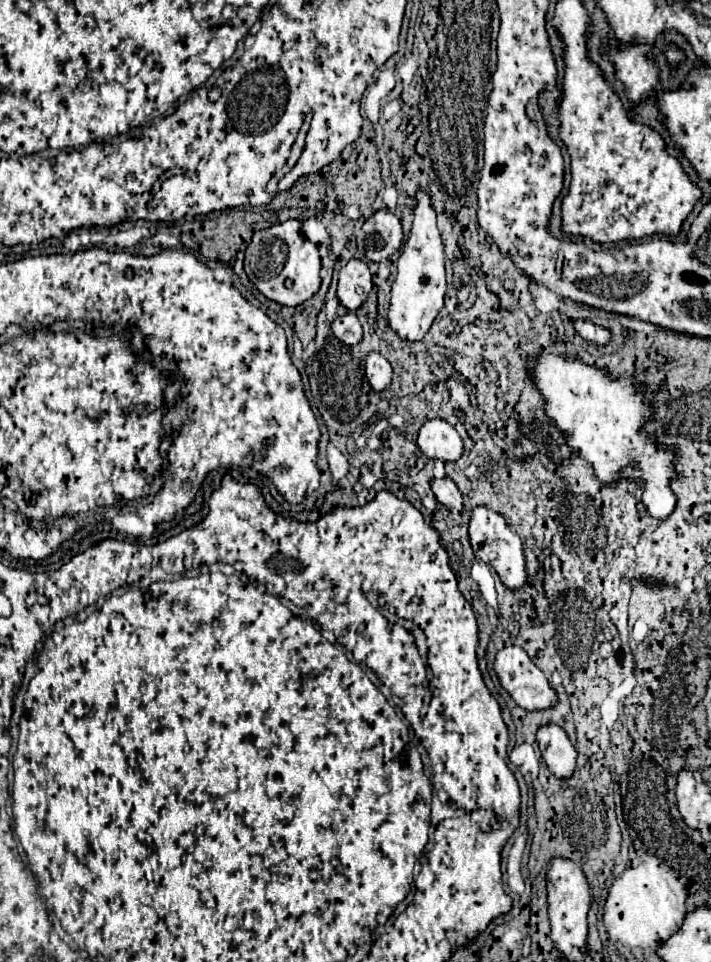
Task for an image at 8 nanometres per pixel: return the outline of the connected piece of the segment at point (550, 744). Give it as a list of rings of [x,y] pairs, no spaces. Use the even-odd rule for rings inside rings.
[[[544,724],[536,732],[536,742],[542,752],[542,760],[550,772],[558,778],[566,778],[574,772],[576,750],[558,724]]]

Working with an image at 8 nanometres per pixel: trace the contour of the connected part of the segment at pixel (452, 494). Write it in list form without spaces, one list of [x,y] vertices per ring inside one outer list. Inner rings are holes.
[[[434,478],[430,484],[432,484],[432,492],[440,504],[444,504],[450,512],[462,510],[462,494],[450,478],[440,478],[440,480]]]

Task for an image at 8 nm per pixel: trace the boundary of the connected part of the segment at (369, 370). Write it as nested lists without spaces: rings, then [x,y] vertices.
[[[370,352],[366,356],[364,368],[366,368],[366,378],[374,390],[380,392],[380,390],[388,388],[388,384],[392,380],[392,366],[380,352]]]

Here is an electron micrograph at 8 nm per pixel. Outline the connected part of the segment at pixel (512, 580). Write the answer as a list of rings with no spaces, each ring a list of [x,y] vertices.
[[[476,506],[472,510],[470,516],[470,524],[468,524],[468,534],[470,534],[470,546],[474,550],[474,554],[484,560],[488,566],[492,566],[496,570],[496,574],[500,576],[500,580],[516,590],[526,582],[526,570],[524,570],[524,552],[522,552],[522,540],[518,538],[518,534],[508,526],[508,522],[494,510],[488,510],[484,506]]]

